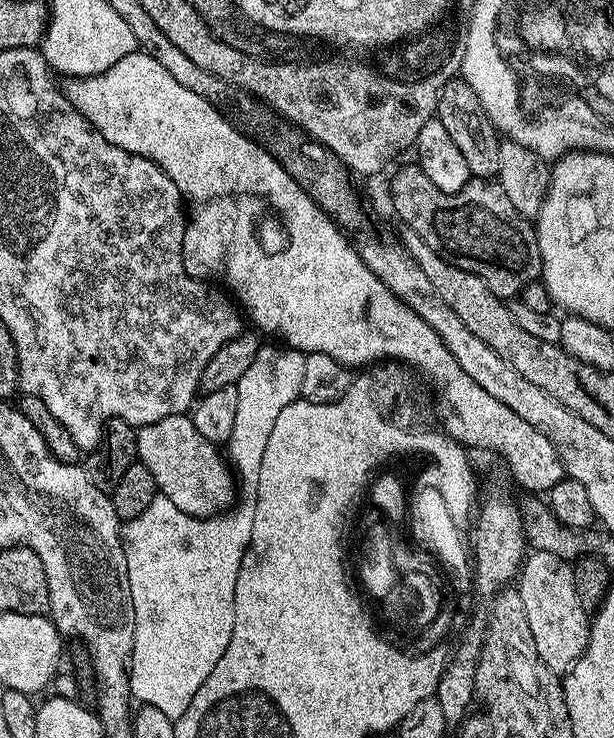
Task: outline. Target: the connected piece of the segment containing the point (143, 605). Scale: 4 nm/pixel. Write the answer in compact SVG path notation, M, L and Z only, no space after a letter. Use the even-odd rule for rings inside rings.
M159 494L154 498L154 502L150 502L150 506L146 506L146 510L142 510L142 514L138 514L138 518L127 521L123 525L120 541L124 543L126 574L130 578L130 598L134 602L134 618L136 619L132 659L128 666L128 691L133 701L154 706L154 710L160 710L162 714L166 714L166 718L175 722L186 710L186 706L190 706L194 694L198 694L198 686L202 686L202 682L210 678L210 670L214 670L218 658L226 654L226 646L230 646L230 634L234 634L234 586L238 582L238 570L242 566L244 551L248 548L253 530L254 510L251 503L246 502L241 508L233 507L219 516L191 516L178 510L178 506L170 502L170 498Z

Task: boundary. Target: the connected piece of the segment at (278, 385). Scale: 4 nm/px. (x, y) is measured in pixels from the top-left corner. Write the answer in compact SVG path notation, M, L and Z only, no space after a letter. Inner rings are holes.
M260 347L254 362L250 362L250 370L246 370L236 384L238 408L232 436L226 443L226 456L233 465L248 464L252 474L260 470L262 454L266 450L266 442L270 442L270 433L274 430L274 422L278 422L278 414L301 399L302 373L306 370L305 353L297 348L279 347Z

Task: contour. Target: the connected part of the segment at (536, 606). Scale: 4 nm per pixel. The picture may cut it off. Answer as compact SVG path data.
M529 551L518 573L518 591L522 607L526 610L526 622L530 622L530 634L534 634L534 646L538 646L538 658L557 674L566 674L578 662L588 645L589 613L574 594L572 564L558 558L558 554Z

